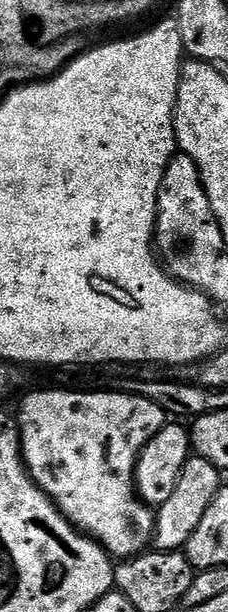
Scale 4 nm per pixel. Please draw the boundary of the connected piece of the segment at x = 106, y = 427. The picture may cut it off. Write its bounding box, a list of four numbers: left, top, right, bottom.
[16,390,167,560]

